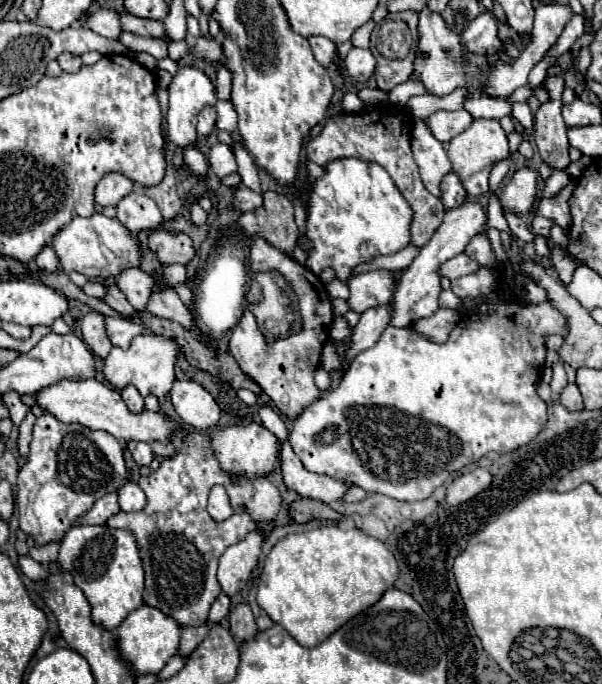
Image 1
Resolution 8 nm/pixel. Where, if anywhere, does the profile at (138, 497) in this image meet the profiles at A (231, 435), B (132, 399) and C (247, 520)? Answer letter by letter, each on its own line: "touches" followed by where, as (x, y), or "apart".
A: apart
B: apart
C: touches (143, 506)

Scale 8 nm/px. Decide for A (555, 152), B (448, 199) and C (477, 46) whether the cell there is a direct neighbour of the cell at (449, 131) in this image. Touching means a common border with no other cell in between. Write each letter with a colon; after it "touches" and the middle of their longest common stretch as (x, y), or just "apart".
A: apart
B: apart
C: apart

